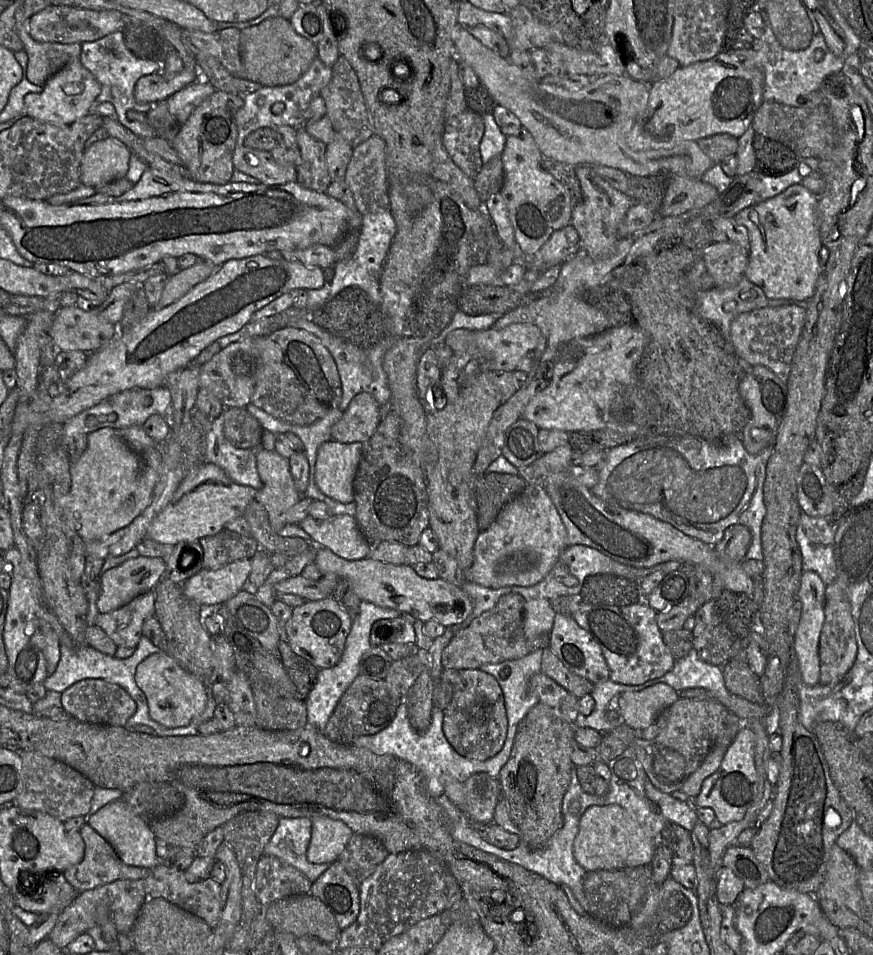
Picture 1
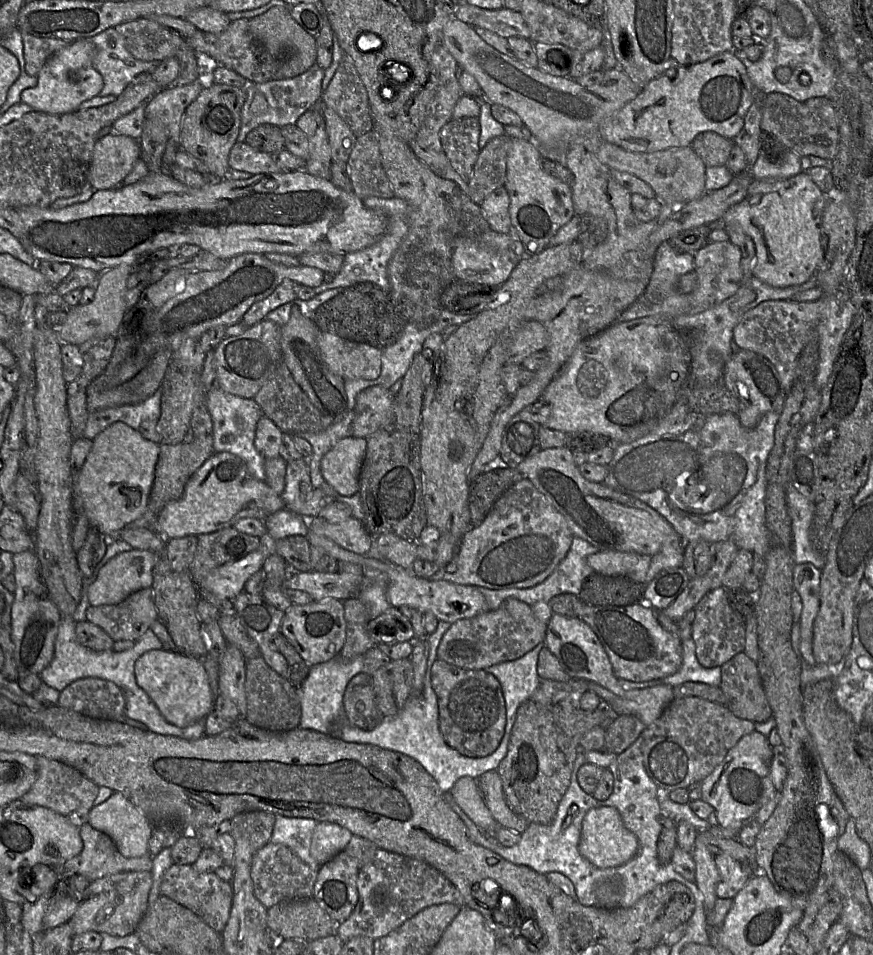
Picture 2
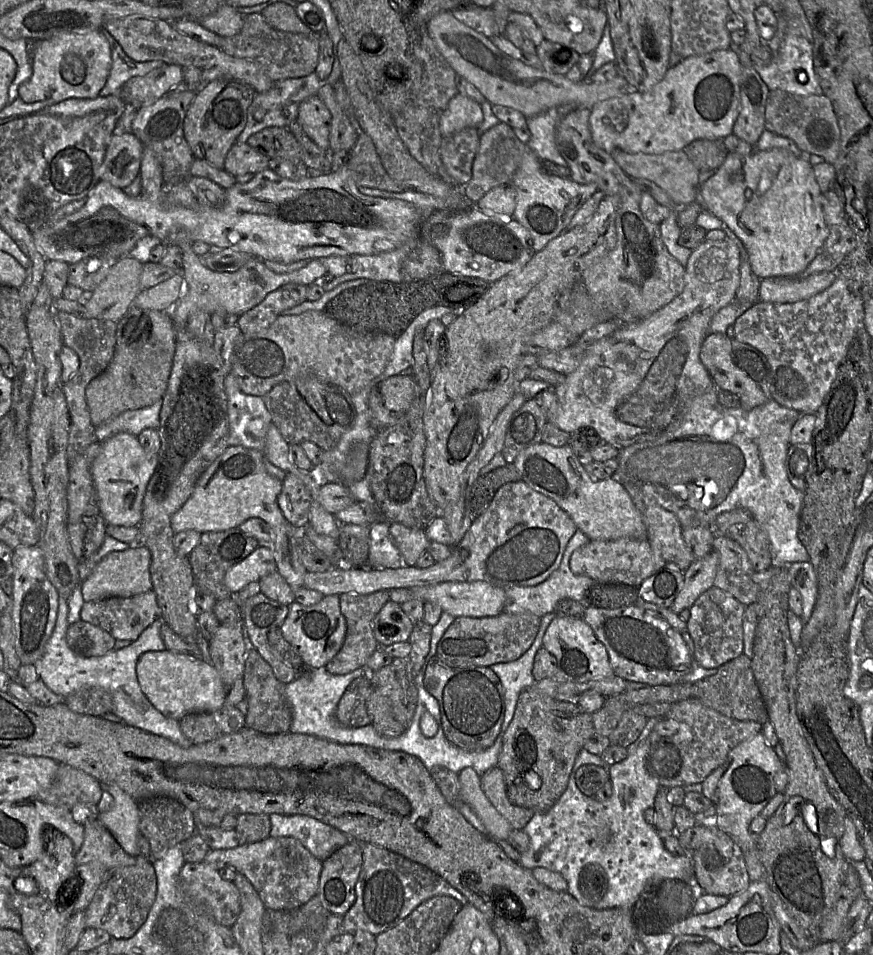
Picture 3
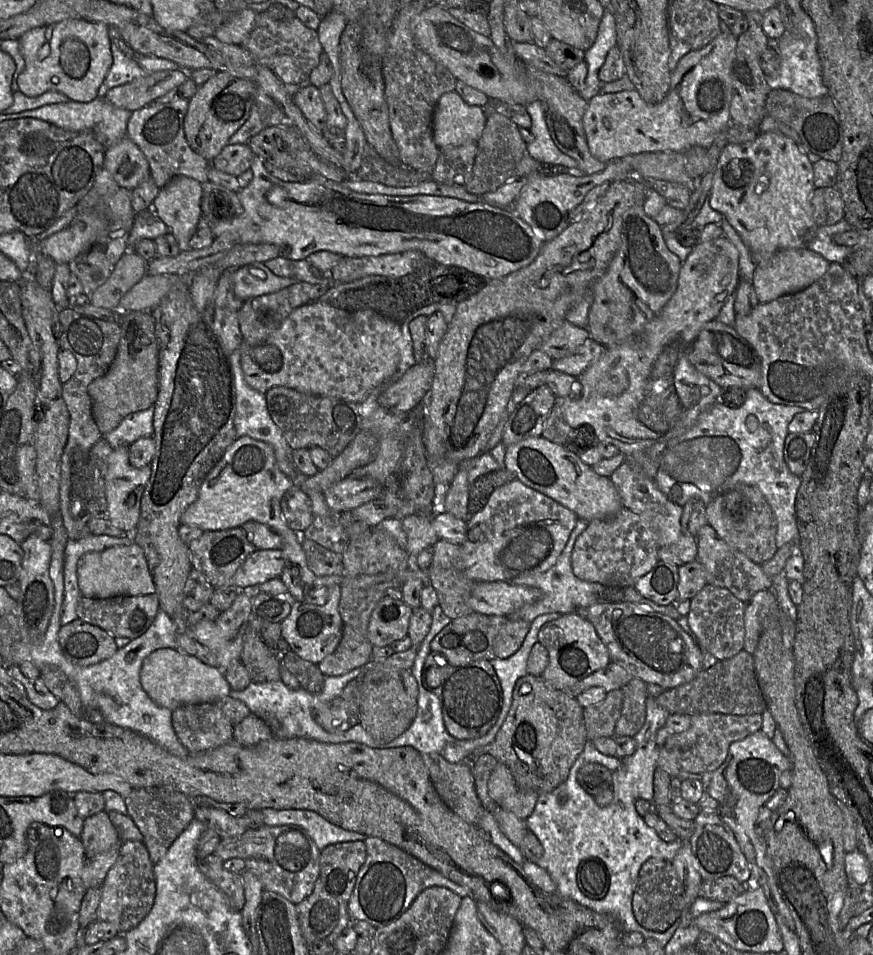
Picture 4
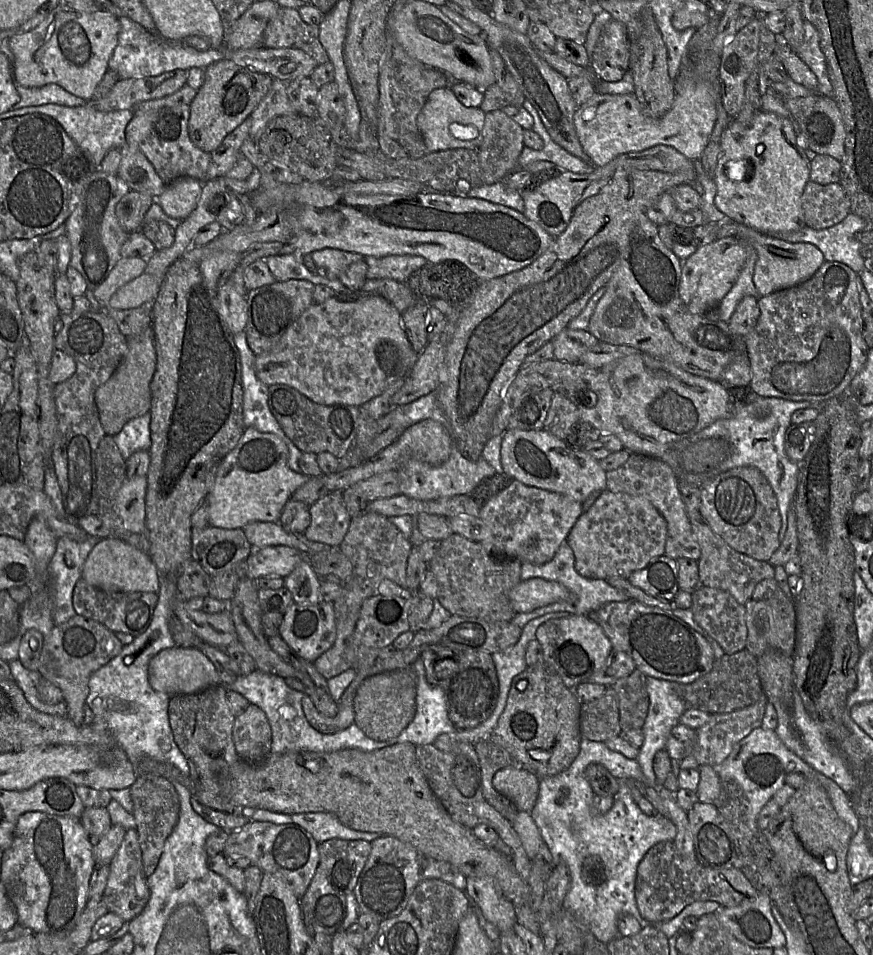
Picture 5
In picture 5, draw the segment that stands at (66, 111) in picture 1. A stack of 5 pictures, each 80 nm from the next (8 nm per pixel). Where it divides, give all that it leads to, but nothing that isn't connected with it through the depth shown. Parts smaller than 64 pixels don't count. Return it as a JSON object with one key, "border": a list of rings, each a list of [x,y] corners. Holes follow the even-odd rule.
{"border":[[[66,4],[54,8],[35,28],[13,34],[8,38],[9,48],[14,55],[14,71],[17,81],[24,87],[57,84],[69,93],[90,101],[109,69],[108,63],[117,46],[120,28],[120,19],[110,13],[79,12]]]}

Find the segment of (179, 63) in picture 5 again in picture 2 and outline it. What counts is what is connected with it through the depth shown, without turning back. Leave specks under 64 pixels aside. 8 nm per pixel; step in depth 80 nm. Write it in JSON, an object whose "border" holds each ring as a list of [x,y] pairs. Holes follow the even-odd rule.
{"border":[[[114,28],[102,31],[92,41],[95,46],[92,65],[103,78],[103,88],[98,95],[101,97],[119,96],[138,75],[151,73],[160,63],[134,58]]]}

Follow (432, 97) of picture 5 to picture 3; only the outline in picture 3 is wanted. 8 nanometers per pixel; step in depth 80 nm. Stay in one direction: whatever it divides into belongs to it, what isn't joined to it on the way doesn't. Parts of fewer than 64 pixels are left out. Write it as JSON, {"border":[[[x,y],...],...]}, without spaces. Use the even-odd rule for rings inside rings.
{"border":[[[457,93],[449,101],[440,118],[440,132],[450,136],[467,127],[478,128],[483,121],[481,104]]]}

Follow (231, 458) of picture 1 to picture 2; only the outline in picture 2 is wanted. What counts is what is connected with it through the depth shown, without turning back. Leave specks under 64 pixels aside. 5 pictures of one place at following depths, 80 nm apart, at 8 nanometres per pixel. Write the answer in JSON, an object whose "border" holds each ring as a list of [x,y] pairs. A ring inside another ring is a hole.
{"border":[[[219,386],[206,398],[206,406],[213,424],[213,448],[215,453],[230,452],[240,457],[246,464],[249,474],[265,481],[264,458],[255,446],[257,423],[264,413],[254,399],[241,398],[226,393]]]}

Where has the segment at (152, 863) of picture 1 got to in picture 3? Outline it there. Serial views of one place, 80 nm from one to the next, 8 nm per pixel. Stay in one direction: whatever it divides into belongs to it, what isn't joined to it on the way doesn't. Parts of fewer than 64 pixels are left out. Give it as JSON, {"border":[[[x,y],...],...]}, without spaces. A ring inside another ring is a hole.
{"border":[[[101,784],[101,788],[112,795],[113,805],[109,810],[98,813],[97,819],[127,854],[140,855],[137,844],[140,834],[138,802],[118,786]]]}

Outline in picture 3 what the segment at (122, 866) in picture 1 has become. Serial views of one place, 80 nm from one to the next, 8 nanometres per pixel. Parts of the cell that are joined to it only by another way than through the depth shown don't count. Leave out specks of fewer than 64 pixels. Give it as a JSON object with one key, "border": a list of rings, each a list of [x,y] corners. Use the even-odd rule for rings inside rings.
{"border":[[[97,818],[83,825],[83,844],[75,854],[77,866],[95,861],[111,869],[136,863],[137,857],[127,854]]]}

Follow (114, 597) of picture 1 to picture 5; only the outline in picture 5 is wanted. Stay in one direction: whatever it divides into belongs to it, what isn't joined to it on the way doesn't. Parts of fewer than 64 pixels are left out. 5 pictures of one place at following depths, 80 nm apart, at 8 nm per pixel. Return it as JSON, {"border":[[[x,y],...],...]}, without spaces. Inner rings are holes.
{"border":[[[114,535],[102,538],[92,549],[81,576],[89,585],[109,592],[157,593],[160,589],[160,575],[148,554]]]}

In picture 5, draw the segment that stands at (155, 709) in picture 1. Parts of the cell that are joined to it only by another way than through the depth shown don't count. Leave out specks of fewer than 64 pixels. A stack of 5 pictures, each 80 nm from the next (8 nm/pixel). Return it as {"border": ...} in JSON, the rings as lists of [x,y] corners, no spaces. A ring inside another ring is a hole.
{"border":[[[183,647],[164,649],[152,657],[148,665],[148,681],[153,690],[169,696],[194,694],[222,684],[216,668],[199,649]]]}

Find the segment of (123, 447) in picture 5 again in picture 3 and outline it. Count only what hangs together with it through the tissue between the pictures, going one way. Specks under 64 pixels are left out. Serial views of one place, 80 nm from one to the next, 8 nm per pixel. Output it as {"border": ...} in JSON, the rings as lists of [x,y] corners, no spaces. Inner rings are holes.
{"border":[[[160,399],[150,406],[120,413],[95,427],[96,440],[103,442],[120,432],[127,432],[138,436],[138,434],[146,428],[157,429],[159,426],[161,405],[162,401]]]}

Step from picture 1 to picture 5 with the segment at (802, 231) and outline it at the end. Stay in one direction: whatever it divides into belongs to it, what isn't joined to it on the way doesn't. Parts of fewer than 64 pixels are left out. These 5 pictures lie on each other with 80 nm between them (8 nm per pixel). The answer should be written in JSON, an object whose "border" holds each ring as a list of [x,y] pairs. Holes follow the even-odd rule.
{"border":[[[759,111],[749,125],[731,118],[721,136],[720,154],[713,174],[717,209],[726,217],[768,235],[792,232],[803,227],[801,197],[810,180],[810,161],[805,150],[797,145],[796,137],[793,121],[772,112]]]}

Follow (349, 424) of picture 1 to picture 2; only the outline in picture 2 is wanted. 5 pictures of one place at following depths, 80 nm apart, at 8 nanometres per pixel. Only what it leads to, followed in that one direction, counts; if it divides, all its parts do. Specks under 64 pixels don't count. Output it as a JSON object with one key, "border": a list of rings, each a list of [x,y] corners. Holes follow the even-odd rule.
{"border":[[[381,385],[369,387],[356,396],[352,437],[367,438],[395,419],[396,391]]]}

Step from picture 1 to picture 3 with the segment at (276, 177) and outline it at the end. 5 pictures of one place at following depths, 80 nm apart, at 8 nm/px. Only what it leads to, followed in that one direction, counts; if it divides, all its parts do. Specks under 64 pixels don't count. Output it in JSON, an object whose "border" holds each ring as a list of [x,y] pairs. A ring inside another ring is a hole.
{"border":[[[235,143],[228,151],[224,170],[233,176],[256,174],[269,168],[269,158],[245,143]]]}

